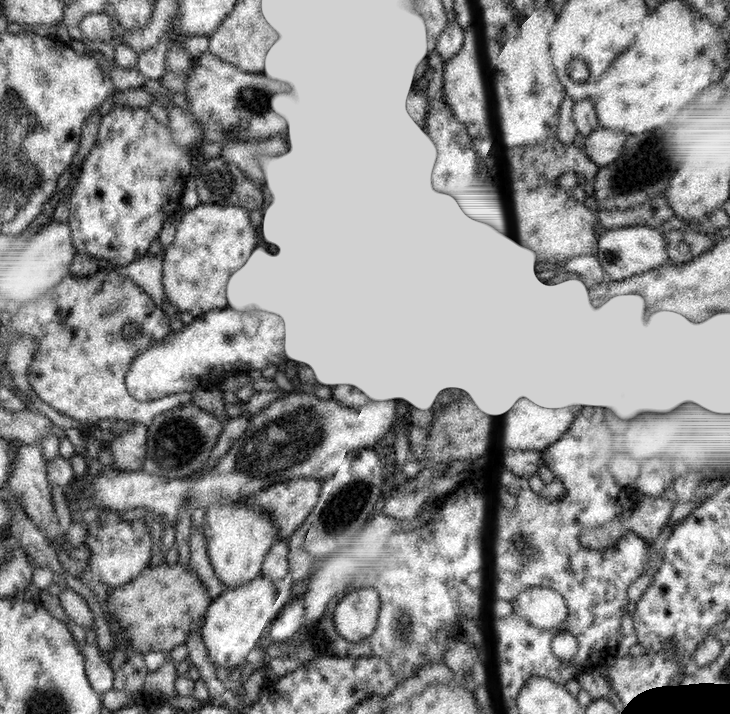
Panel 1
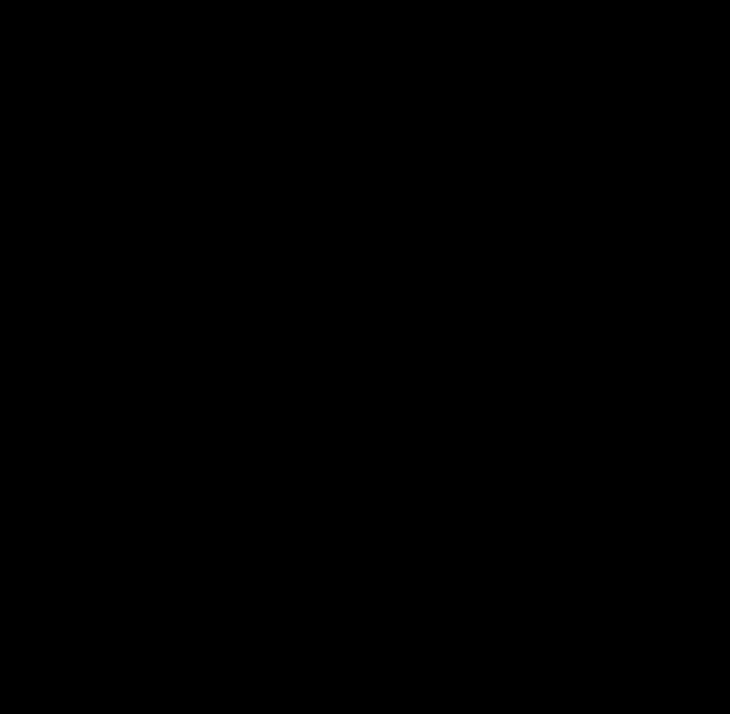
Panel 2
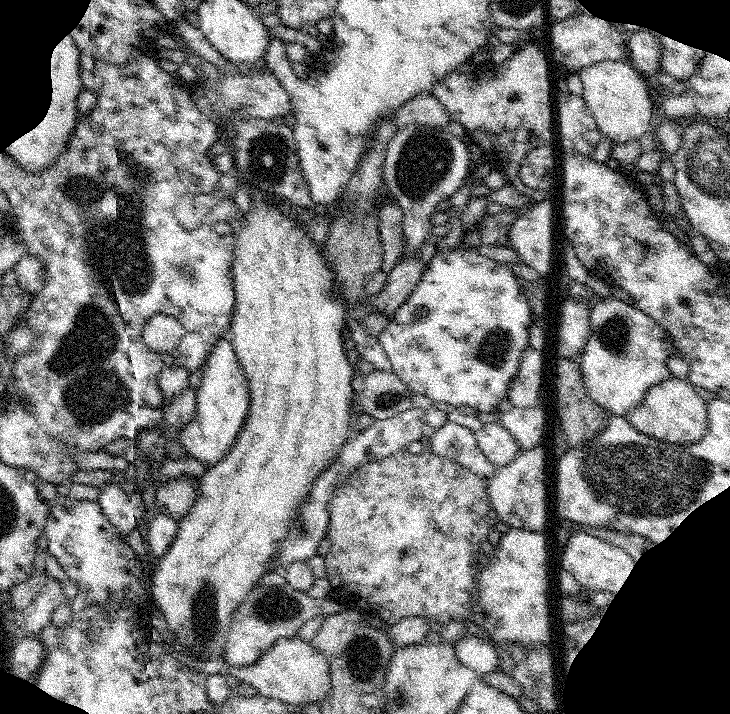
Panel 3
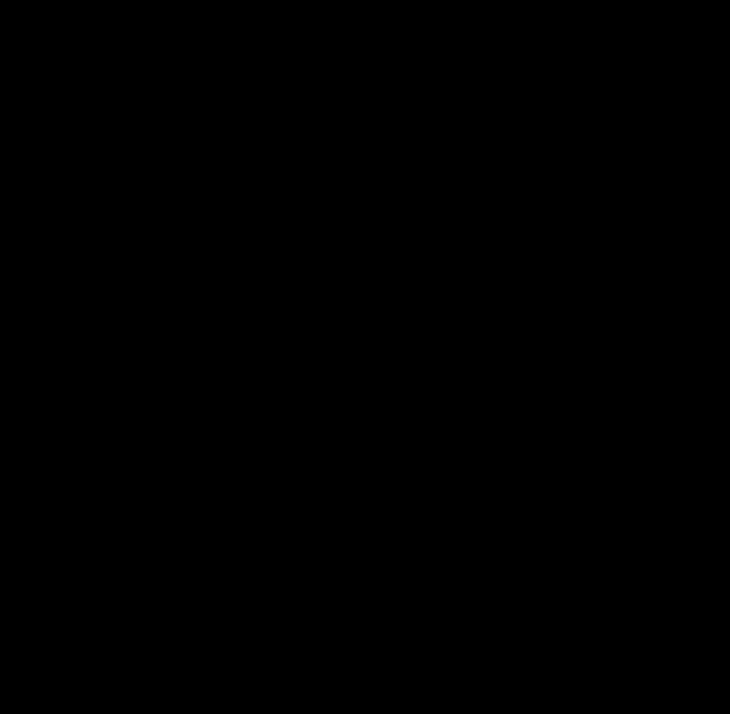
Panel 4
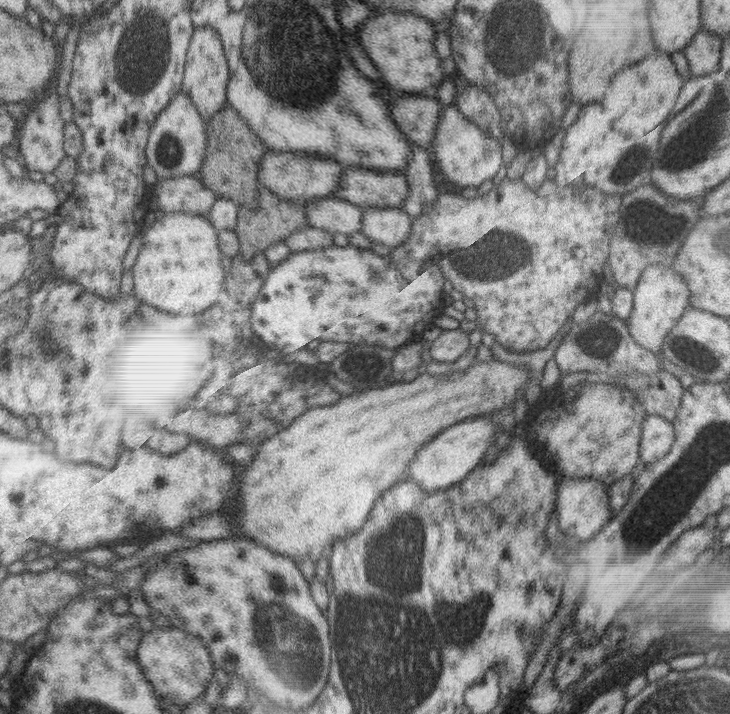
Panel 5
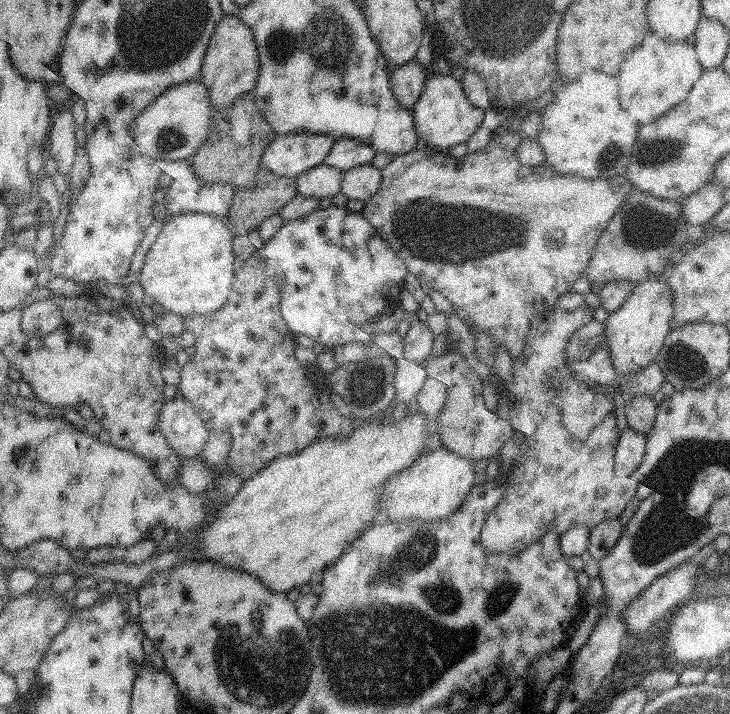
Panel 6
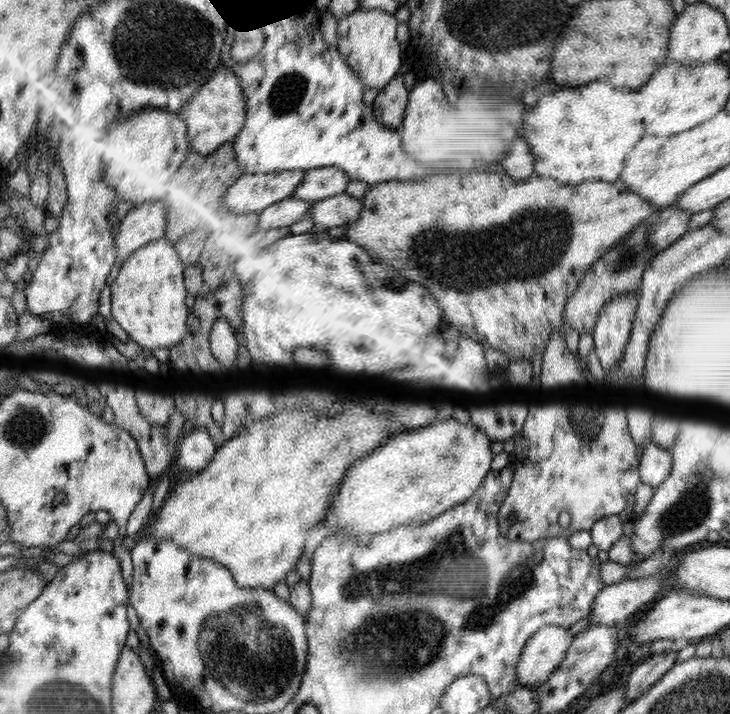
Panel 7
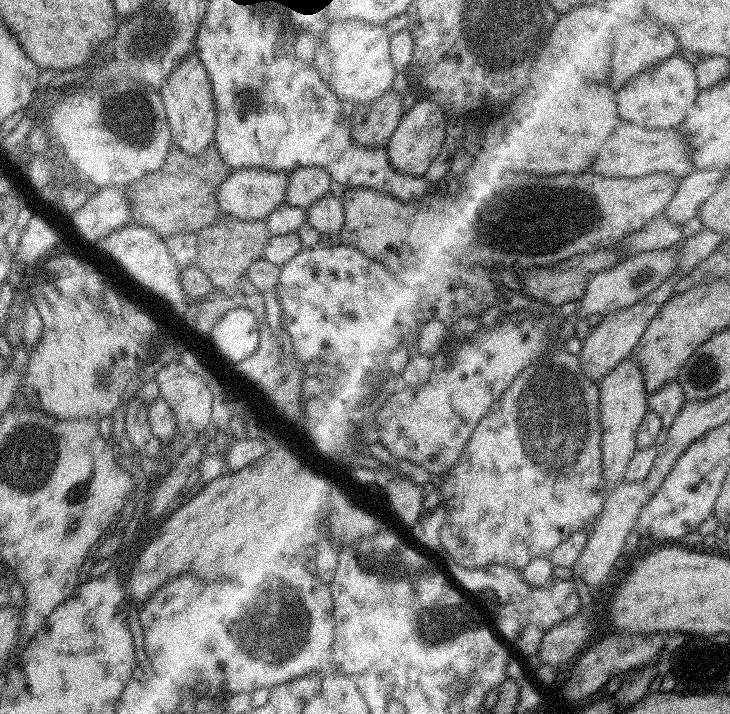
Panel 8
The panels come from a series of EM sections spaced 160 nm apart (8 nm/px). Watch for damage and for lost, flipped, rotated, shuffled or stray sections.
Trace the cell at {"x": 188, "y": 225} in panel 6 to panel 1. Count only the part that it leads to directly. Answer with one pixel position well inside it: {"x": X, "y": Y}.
{"x": 207, "y": 265}

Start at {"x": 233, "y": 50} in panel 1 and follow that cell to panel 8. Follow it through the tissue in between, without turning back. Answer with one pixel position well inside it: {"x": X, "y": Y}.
{"x": 189, "y": 102}

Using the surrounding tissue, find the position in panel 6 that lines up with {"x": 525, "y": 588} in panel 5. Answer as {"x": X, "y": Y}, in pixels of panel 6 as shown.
{"x": 541, "y": 590}

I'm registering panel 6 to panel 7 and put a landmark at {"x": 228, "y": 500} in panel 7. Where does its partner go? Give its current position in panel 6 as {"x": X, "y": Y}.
{"x": 248, "y": 528}

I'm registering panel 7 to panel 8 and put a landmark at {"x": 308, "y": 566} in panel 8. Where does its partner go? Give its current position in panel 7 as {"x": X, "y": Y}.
{"x": 284, "y": 603}

